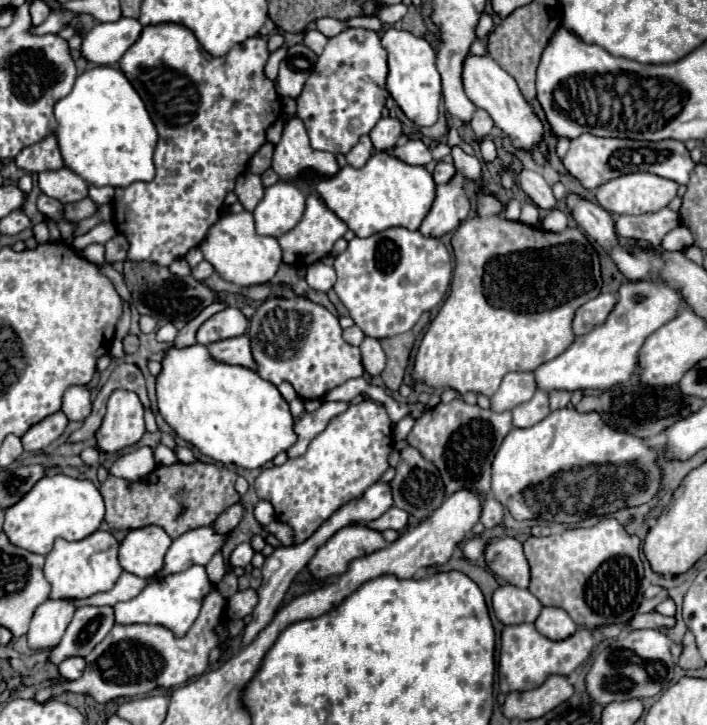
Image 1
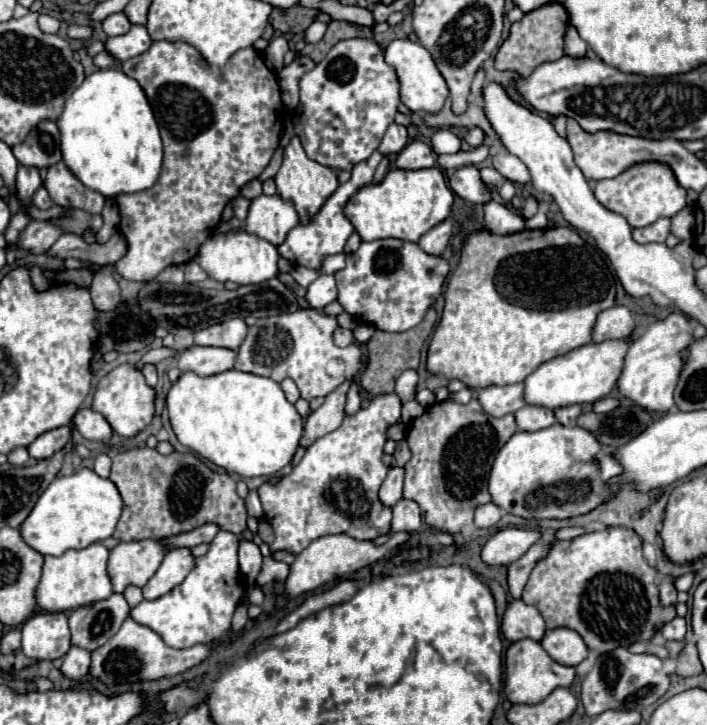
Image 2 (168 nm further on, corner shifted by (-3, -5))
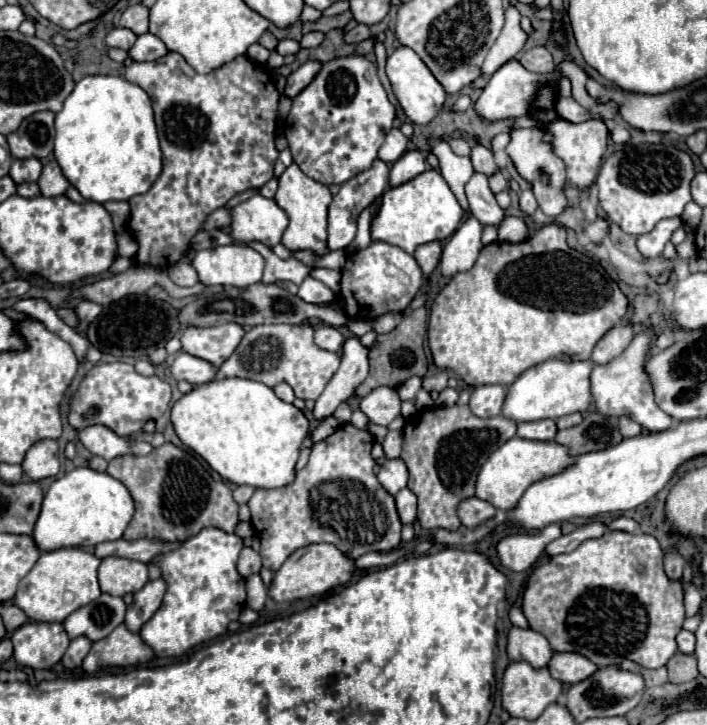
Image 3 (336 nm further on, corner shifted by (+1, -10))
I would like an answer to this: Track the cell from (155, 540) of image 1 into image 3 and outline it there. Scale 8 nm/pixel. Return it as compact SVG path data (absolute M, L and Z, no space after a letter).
M109 556L101 560L99 566L99 586L103 592L113 596L123 596L127 592L141 590L149 580L147 564L129 560L129 558L117 558Z

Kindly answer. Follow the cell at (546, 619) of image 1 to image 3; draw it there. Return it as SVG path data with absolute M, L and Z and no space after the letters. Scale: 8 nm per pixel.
M555 652L553 658L549 660L547 668L553 678L557 678L565 684L581 682L597 670L597 666L593 662L589 662L589 658L585 658L583 654L573 654L573 652L565 652L565 654Z

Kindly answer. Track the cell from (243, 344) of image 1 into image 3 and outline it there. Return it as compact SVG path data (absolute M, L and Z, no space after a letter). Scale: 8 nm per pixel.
M179 352L179 356L171 364L171 374L175 380L187 380L193 386L199 386L211 382L217 374L217 368L211 362L205 362L203 358Z

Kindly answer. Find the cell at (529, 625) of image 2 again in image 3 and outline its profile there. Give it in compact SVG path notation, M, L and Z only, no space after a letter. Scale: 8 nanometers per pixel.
M513 626L507 634L507 654L509 660L525 660L531 666L547 666L553 650L543 634L537 634L531 628Z

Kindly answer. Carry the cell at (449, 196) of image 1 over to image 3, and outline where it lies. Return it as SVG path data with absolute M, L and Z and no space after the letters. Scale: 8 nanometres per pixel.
M427 242L427 244L421 244L417 250L415 250L415 260L419 262L421 270L425 276L429 276L433 272L433 268L439 264L439 258L441 258L441 242Z

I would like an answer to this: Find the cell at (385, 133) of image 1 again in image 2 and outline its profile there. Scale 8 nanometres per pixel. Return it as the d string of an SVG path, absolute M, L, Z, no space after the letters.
M389 125L381 145L379 145L379 151L383 155L393 155L393 153L399 153L403 147L407 145L407 129L403 125Z

